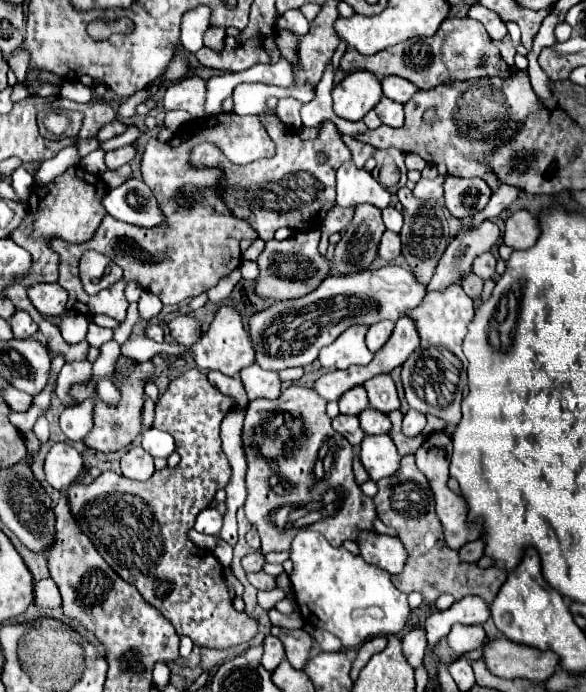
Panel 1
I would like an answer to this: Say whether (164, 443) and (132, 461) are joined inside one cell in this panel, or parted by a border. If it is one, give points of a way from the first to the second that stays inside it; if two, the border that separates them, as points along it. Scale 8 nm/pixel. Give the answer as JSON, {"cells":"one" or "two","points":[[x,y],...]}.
{"cells":"two","points":[[141,446],[144,448],[144,451],[147,451],[153,458]]}

